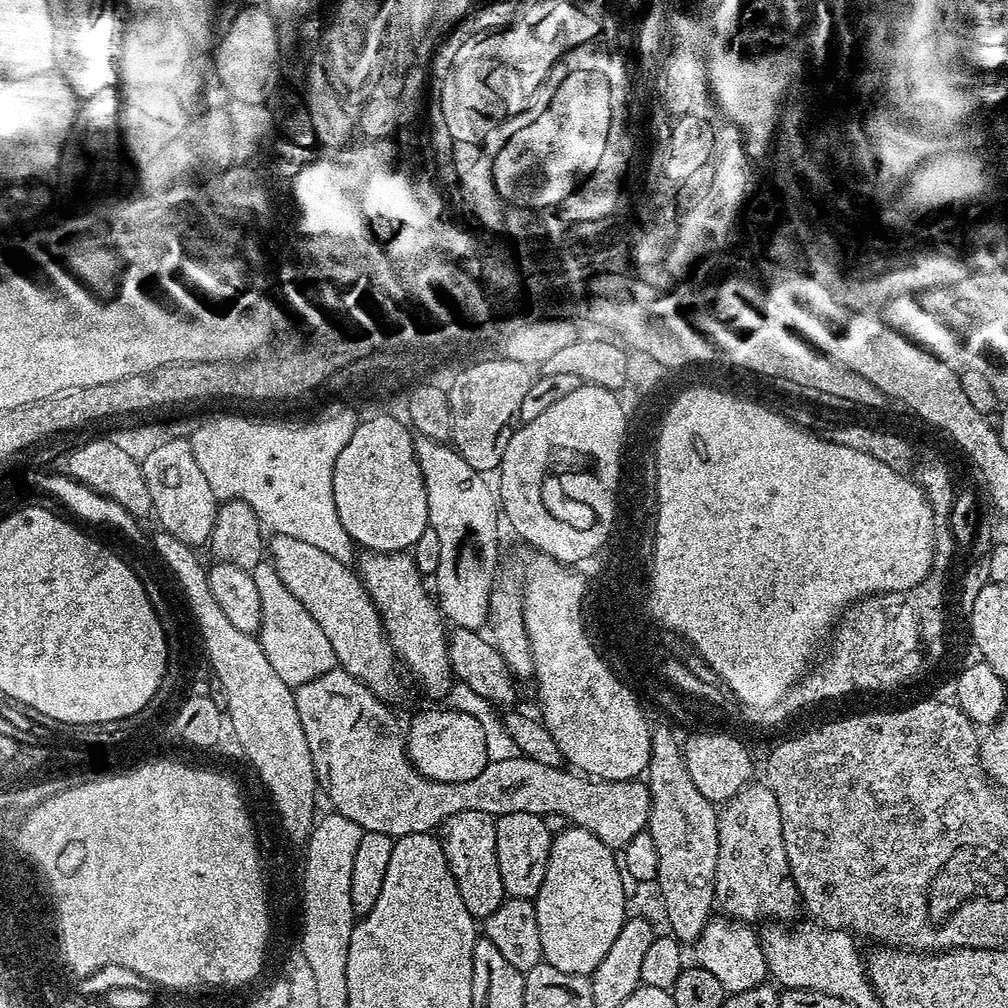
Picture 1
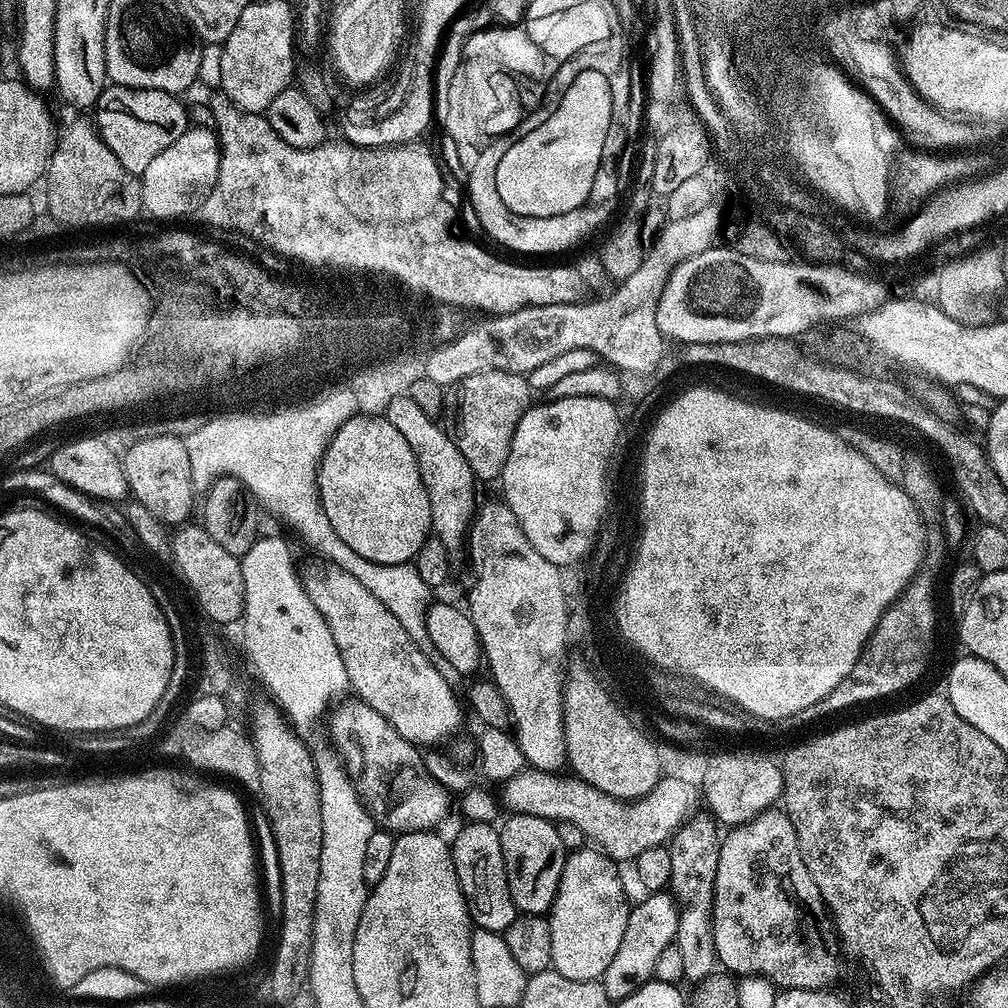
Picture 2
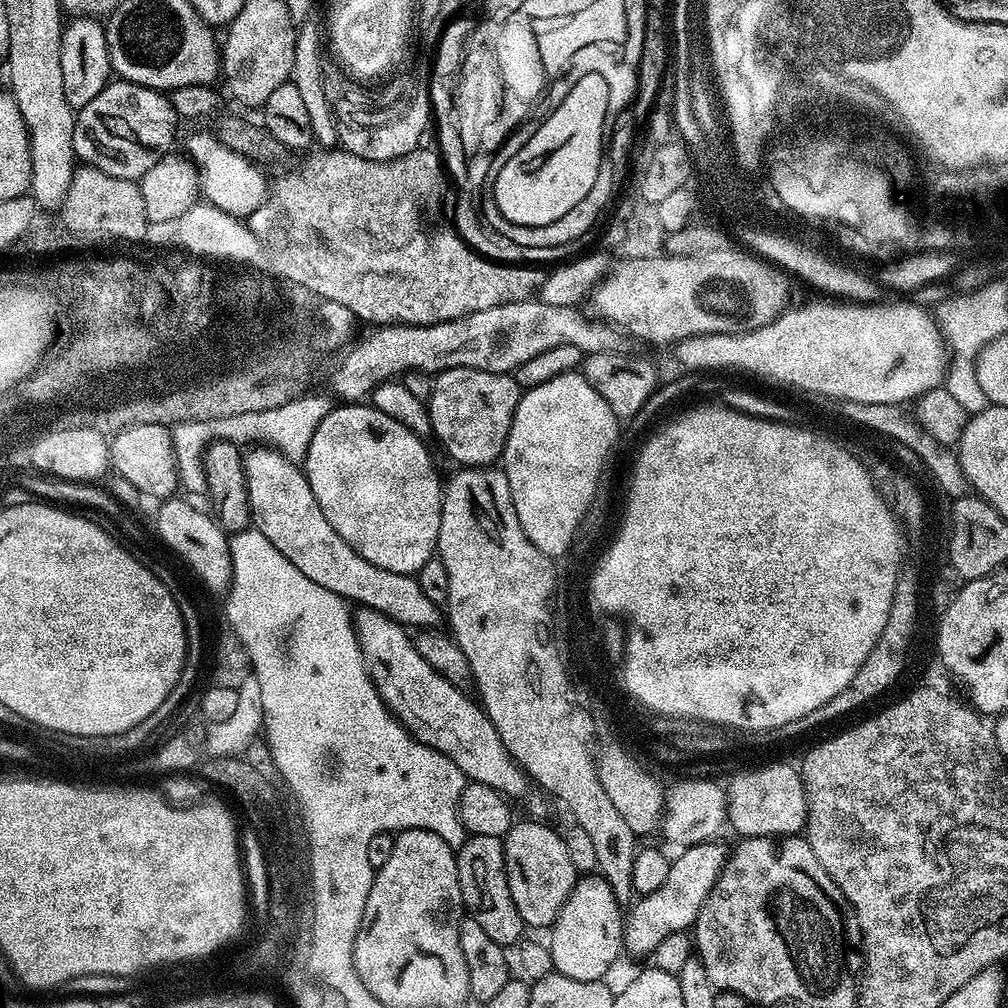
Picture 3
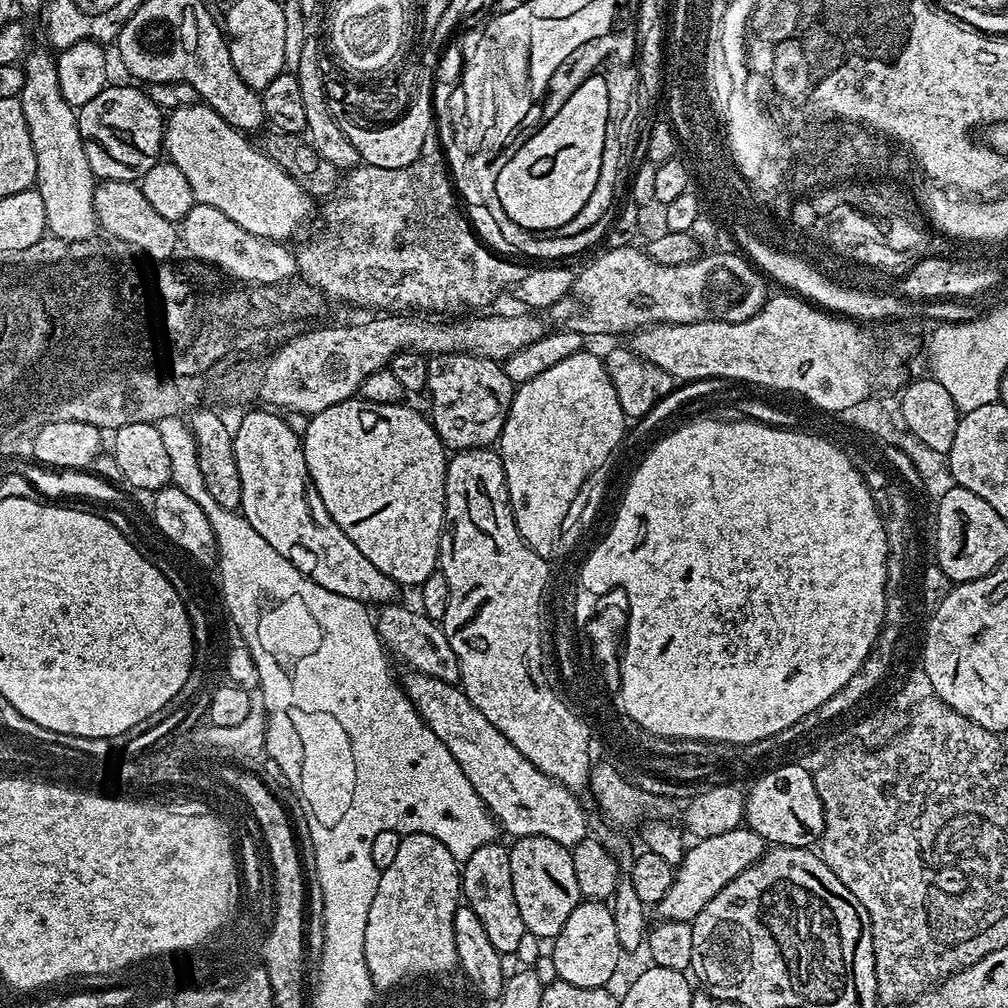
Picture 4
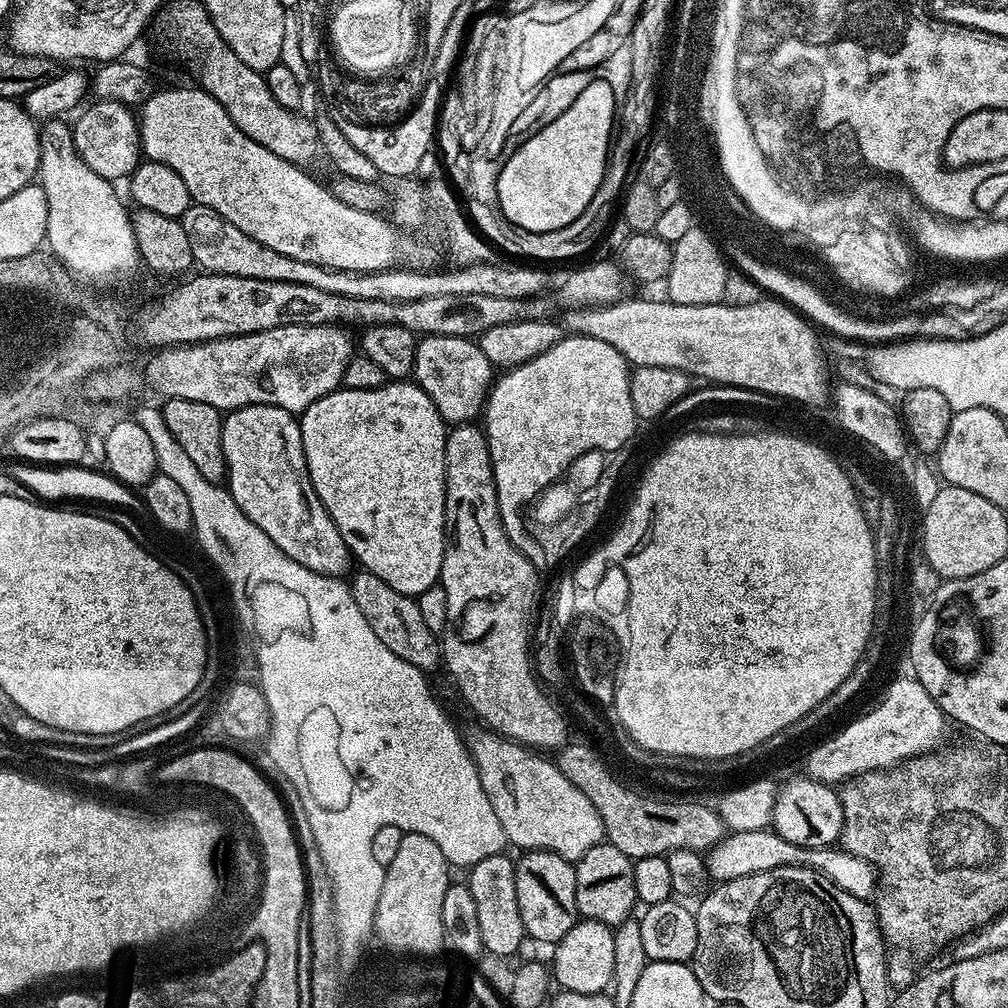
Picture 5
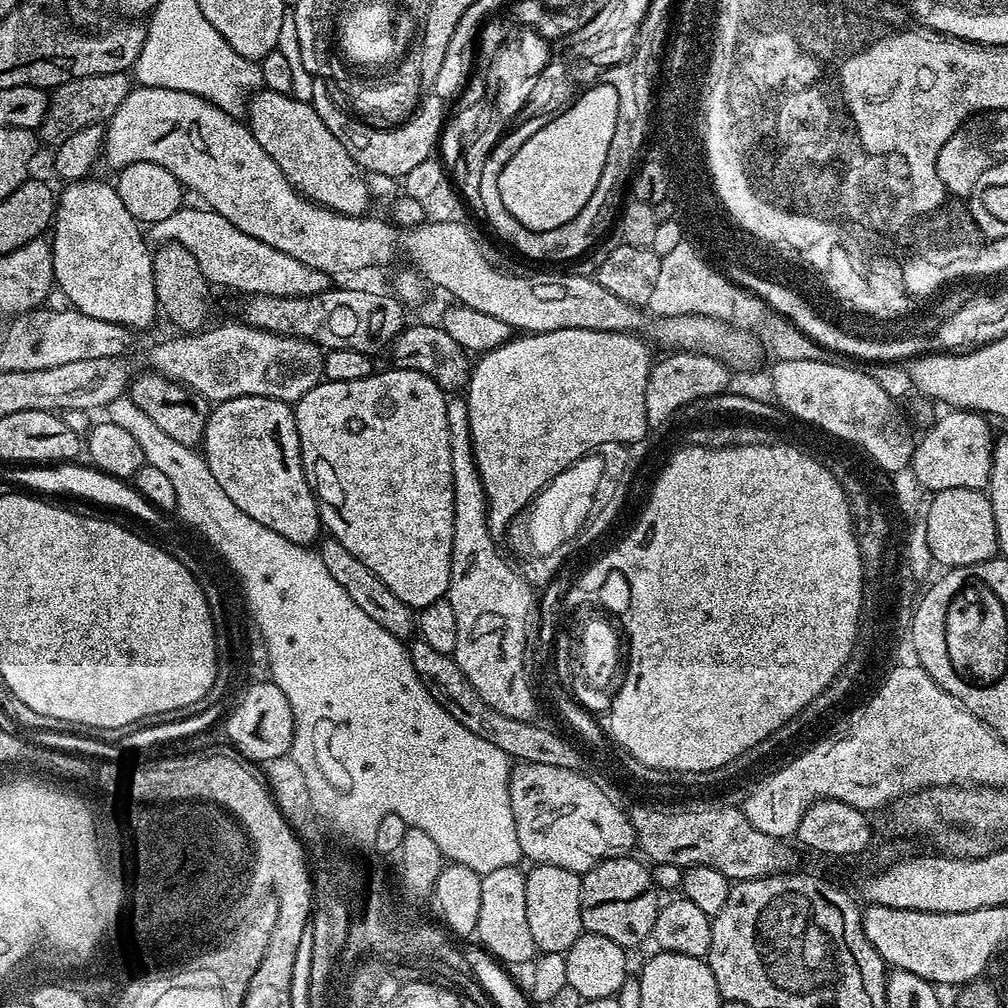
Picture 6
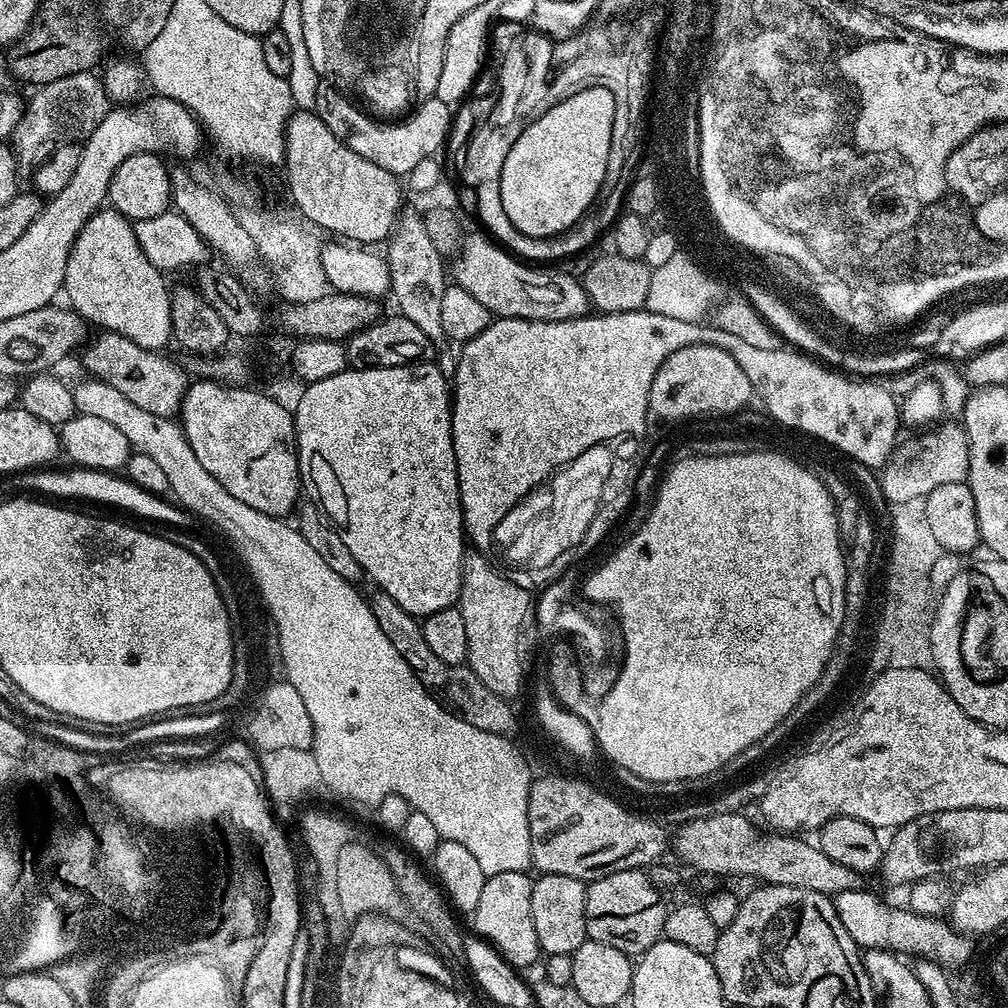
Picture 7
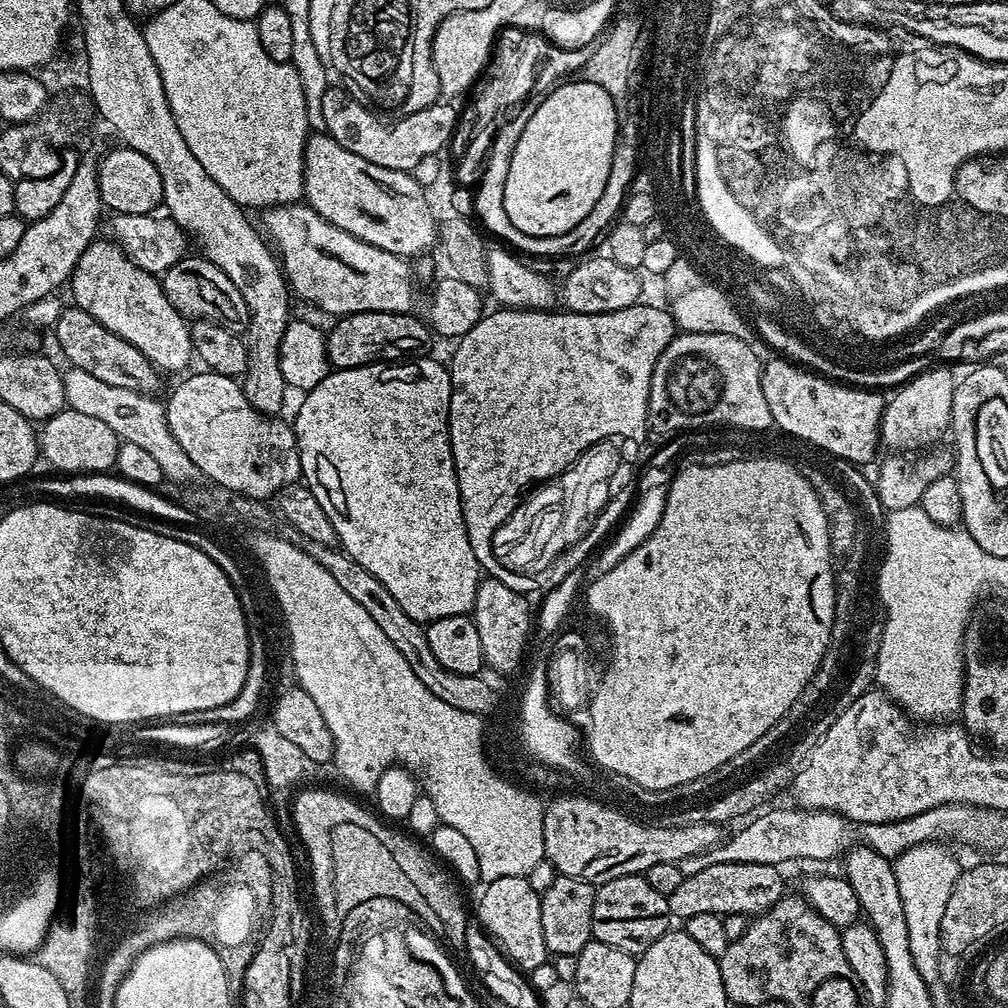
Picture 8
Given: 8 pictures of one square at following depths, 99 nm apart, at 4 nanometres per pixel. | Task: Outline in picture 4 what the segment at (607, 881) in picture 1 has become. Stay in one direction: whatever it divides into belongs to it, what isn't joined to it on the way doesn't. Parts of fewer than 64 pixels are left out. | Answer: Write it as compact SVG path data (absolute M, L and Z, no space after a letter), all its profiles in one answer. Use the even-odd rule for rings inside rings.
M581 899L580 905L566 918L566 926L551 941L550 955L559 979L583 988L603 988L617 965L622 951L614 931L614 914L607 903Z

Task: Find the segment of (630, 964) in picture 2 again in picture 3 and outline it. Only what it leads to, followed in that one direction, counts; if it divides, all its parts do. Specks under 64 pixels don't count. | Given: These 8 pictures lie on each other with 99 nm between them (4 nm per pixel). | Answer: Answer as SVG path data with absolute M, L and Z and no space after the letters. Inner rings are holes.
M716 843L694 844L691 848L683 849L679 853L681 856L672 860L666 882L662 882L654 894L639 897L627 909L622 948L629 957L651 957L664 938L669 938L675 932L687 933L695 925L700 907L724 869L726 848L724 852L723 846Z

